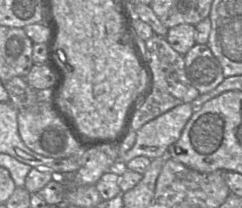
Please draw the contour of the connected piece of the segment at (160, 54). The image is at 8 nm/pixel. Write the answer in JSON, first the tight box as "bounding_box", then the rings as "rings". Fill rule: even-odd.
{"bounding_box":[130,35,200,131],"rings":[[[154,35],[146,41],[139,37],[137,37],[137,40],[148,61],[152,78],[151,87],[144,94],[142,102],[135,110],[131,120],[130,128],[135,131],[138,131],[145,123],[178,105],[191,103],[200,95],[200,92],[191,85],[186,75],[184,56],[176,52],[165,37]]]}

